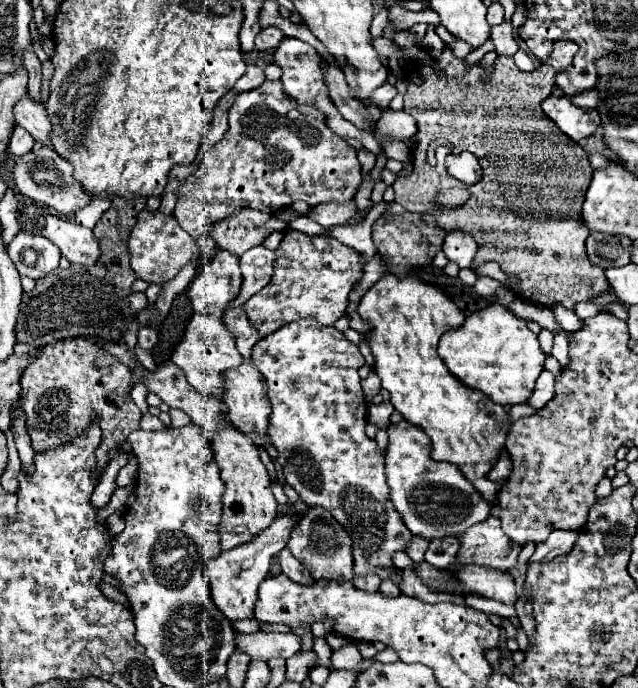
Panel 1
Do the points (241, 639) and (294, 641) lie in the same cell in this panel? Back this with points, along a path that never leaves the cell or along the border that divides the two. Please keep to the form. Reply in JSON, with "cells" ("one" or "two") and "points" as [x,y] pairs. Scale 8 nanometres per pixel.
{"cells":"one","points":[[268,646]]}

